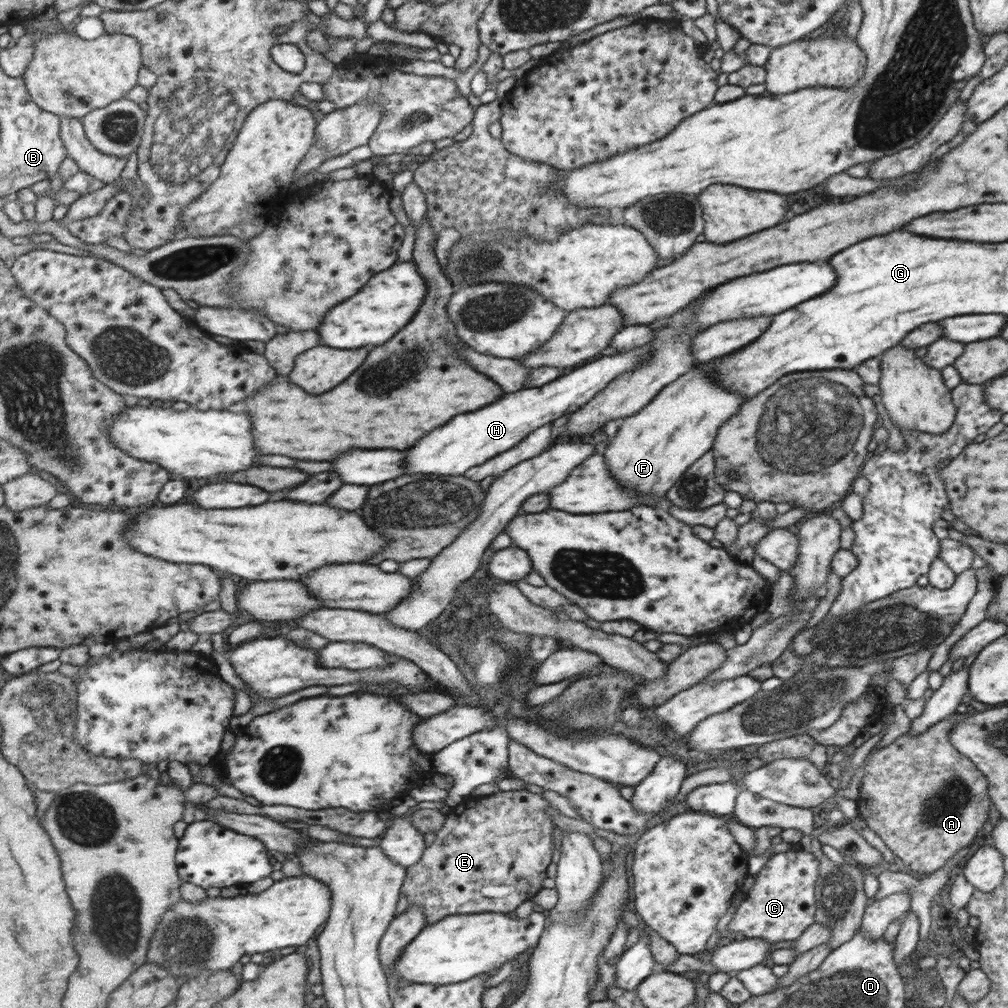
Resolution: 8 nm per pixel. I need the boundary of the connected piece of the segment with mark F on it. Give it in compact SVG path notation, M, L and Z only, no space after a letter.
M695 364L691 370L675 379L669 386L663 387L637 414L619 422L616 435L600 448L606 463L611 466L611 476L623 480L620 484L631 488L639 496L640 505L657 506L685 469L699 459L699 456L702 457L709 448L713 448L718 428L739 410L743 402L745 398L741 395L720 387L708 375L708 368L705 365Z

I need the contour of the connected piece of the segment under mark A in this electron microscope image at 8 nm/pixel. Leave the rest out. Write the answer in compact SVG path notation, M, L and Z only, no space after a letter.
M948 718L929 726L923 734L898 736L891 744L873 747L863 765L862 786L859 786L856 800L858 817L909 870L920 874L928 875L937 870L959 848L968 846L989 812L989 782L985 782L974 761L963 756L950 743L952 727L953 719Z

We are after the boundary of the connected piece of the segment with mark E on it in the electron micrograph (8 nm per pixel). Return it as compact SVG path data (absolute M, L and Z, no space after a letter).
M526 790L497 792L480 798L467 798L450 807L435 839L419 863L406 868L401 892L408 906L418 906L425 913L426 926L455 914L498 912L511 914L527 898L537 894L545 878L545 868L551 862L551 821L545 818L547 802L540 794Z

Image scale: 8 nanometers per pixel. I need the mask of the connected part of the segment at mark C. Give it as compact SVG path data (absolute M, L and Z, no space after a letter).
M790 846L787 851L773 853L765 862L763 867L754 875L754 883L749 890L743 893L735 913L733 913L727 928L723 933L741 935L743 939L759 939L768 943L781 941L795 941L813 923L816 909L813 885L817 876L818 862L808 852L795 852Z

